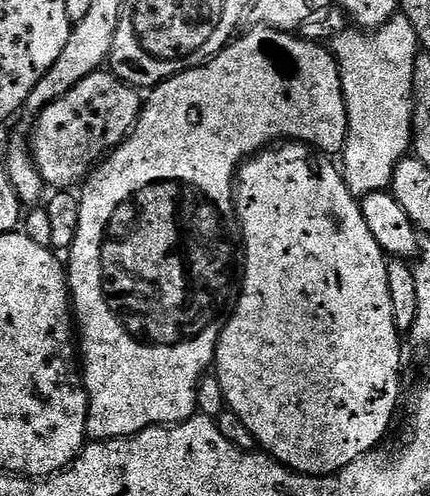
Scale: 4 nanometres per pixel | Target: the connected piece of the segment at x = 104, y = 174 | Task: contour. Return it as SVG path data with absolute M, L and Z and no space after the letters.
M265 26L249 28L243 34L230 41L220 54L216 54L202 66L196 66L194 70L184 70L183 73L152 87L148 91L149 98L147 94L144 99L141 115L137 117L133 131L94 166L80 187L79 228L75 232L72 248L67 252L67 281L75 326L79 331L83 381L85 391L89 393L87 434L90 439L130 438L132 434L148 430L151 426L176 426L178 422L186 422L193 417L197 409L197 385L206 377L208 370L205 369L214 365L217 341L221 339L223 328L229 322L241 296L243 270L240 265L233 266L233 245L238 245L239 242L235 179L241 163L282 140L311 146L329 156L344 151L349 131L347 108L341 87L341 71L337 69L337 61L333 59L332 53L324 45L309 42L297 34L284 34Z

